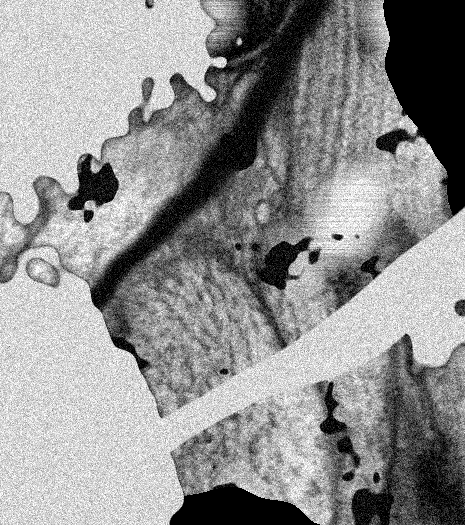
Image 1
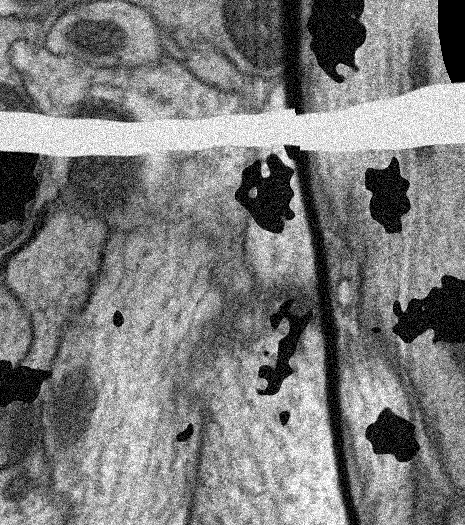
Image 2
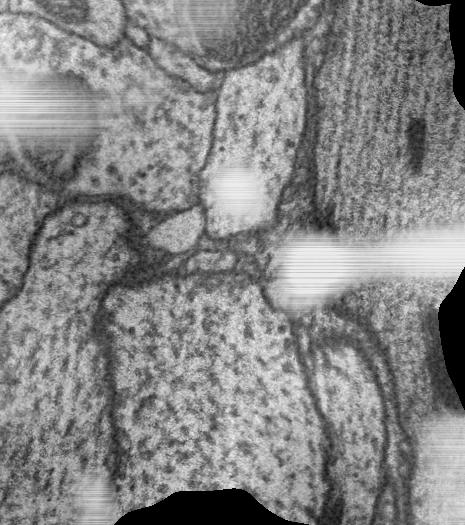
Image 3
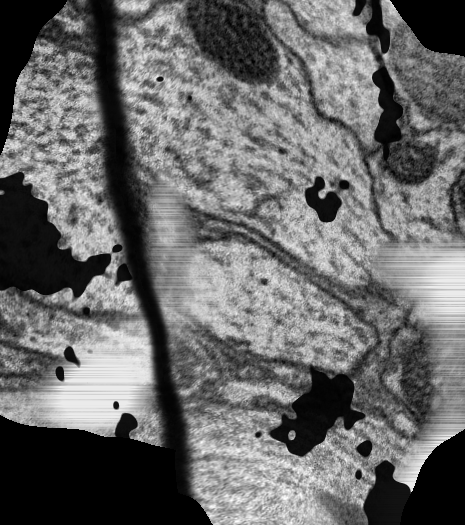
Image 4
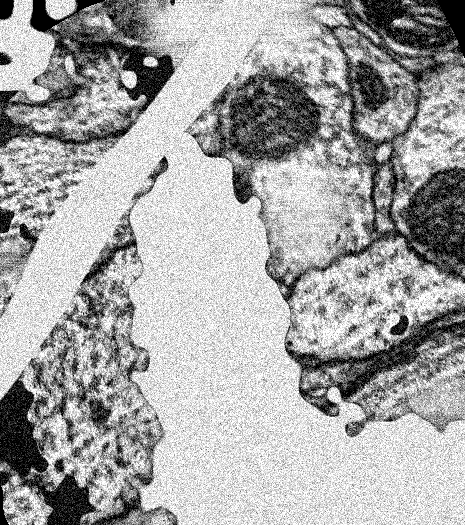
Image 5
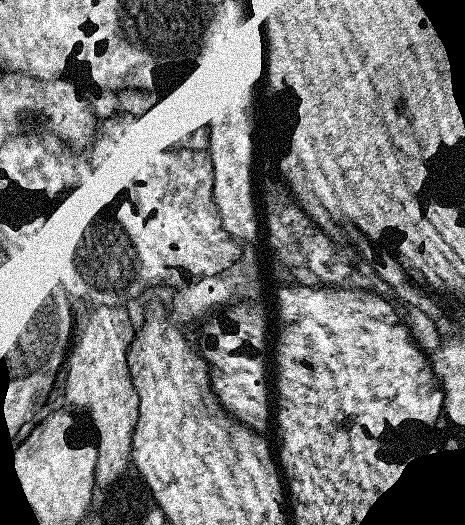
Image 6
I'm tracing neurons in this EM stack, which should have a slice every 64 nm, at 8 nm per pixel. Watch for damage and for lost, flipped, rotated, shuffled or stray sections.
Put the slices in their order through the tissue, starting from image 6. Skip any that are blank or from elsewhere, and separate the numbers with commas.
6, 5, 3, 2, 1, 4

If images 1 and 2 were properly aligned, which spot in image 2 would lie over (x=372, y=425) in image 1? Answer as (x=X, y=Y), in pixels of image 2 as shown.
(x=398, y=487)

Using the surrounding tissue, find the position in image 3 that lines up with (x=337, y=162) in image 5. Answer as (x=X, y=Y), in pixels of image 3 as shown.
(x=133, y=96)

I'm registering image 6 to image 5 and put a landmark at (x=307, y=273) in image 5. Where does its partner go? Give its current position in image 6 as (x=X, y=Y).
(x=229, y=232)

